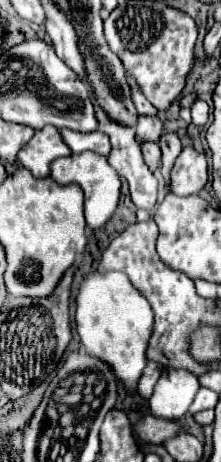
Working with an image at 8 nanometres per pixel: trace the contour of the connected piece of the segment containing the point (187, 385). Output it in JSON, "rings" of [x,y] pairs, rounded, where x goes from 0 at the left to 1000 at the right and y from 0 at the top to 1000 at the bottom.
{"rings":[[[842,799],[733,803],[670,872],[683,892],[738,907],[796,909],[851,894],[905,829],[878,807]]]}

